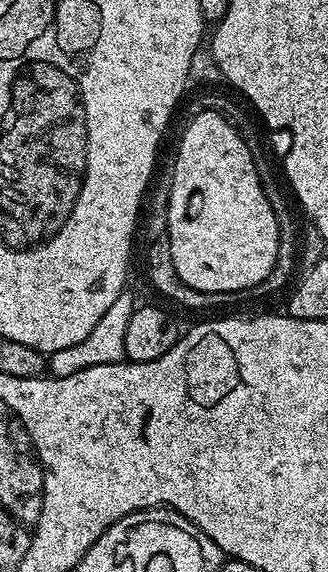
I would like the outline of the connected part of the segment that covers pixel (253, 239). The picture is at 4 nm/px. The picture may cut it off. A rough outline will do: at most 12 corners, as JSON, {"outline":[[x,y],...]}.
{"outline":[[227,117],[186,120],[166,240],[194,291],[250,290],[279,231]]}

